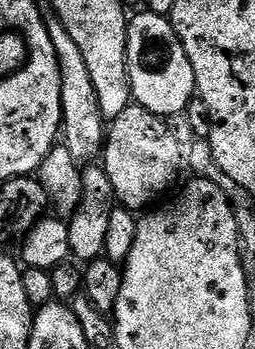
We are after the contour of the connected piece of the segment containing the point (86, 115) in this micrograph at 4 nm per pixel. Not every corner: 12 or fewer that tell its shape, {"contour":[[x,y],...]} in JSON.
{"contour":[[48,24],[61,75],[61,144],[80,163],[104,152],[105,122],[81,47]]}

